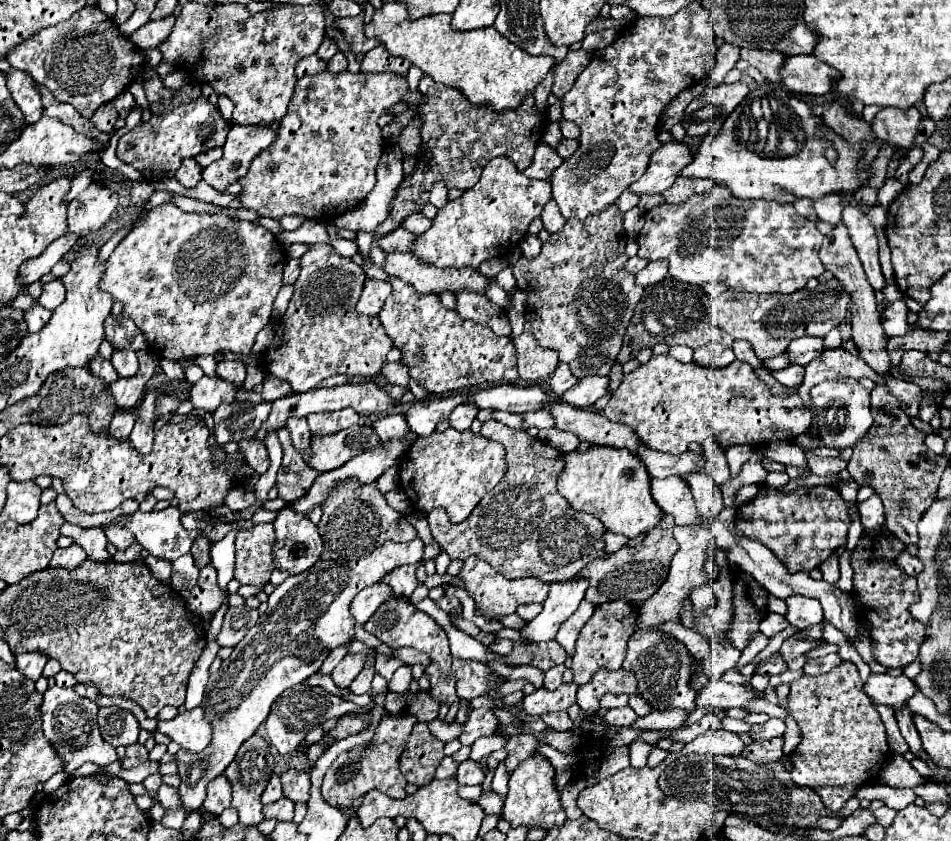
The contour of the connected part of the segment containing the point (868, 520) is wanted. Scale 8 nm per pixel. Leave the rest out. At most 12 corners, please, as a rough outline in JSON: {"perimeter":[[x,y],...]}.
{"perimeter":[[877,496],[859,504],[863,530],[881,528],[883,504]]}

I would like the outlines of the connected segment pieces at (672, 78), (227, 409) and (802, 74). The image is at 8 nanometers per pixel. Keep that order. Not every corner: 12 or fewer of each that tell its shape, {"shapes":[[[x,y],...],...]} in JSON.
{"shapes":[[[699,2],[637,18],[561,98],[585,220],[645,174],[663,106],[715,66]],[[231,402],[213,412],[219,446],[253,438],[271,404]],[[785,56],[781,84],[821,96],[837,70],[813,56]]]}

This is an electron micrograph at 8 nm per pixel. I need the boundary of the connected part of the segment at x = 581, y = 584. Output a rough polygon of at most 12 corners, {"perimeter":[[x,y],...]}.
{"perimeter":[[587,578],[549,584],[543,612],[521,630],[527,642],[553,640],[577,610]]}

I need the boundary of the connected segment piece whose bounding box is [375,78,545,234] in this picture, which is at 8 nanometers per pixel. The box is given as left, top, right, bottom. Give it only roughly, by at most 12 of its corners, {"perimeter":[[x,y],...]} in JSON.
{"perimeter":[[421,78],[421,148],[391,216],[419,212],[435,180],[469,190],[485,164],[523,172],[545,134],[525,106],[497,114]]}

